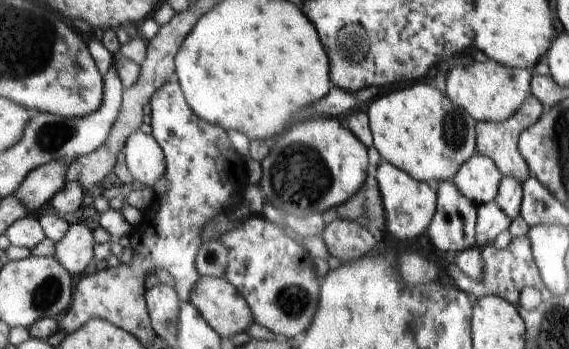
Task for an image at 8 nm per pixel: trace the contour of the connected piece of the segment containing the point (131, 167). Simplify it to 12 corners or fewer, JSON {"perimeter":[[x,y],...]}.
{"perimeter":[[140,130],[123,150],[130,176],[151,188],[166,155]]}

